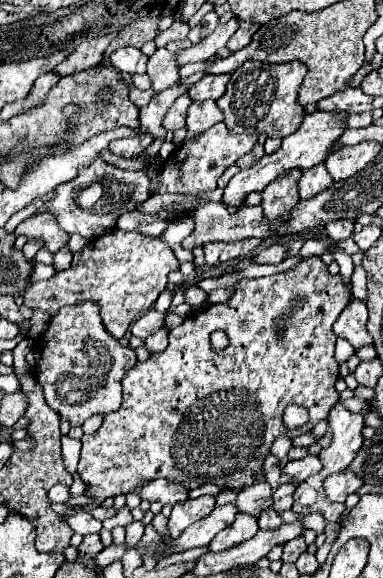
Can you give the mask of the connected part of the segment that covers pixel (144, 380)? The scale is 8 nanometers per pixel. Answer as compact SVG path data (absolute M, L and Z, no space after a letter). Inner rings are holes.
M312 256L312 258L306 258L306 260L298 262L294 268L290 268L286 272L280 272L280 274L274 274L274 276L242 278L240 282L234 284L234 292L232 292L232 296L226 302L212 304L212 306L208 306L204 310L198 310L198 312L192 312L188 318L184 318L184 322L178 328L168 332L168 348L164 352L150 354L150 358L146 362L138 362L132 370L126 372L126 376L122 378L124 398L122 398L120 408L116 412L112 412L112 414L106 414L102 426L94 434L90 434L90 436L84 434L82 436L82 452L80 452L80 462L78 462L78 474L88 484L88 492L86 494L96 496L94 502L84 504L82 508L84 510L92 510L94 506L100 506L104 502L104 498L116 496L118 492L128 494L128 492L132 492L136 488L138 482L152 480L152 478L166 478L166 480L178 482L178 484L182 484L186 488L198 488L198 486L204 486L204 484L210 482L210 484L216 484L216 486L222 486L222 488L230 488L230 490L244 490L244 488L248 488L248 486L252 486L256 482L262 482L264 474L258 468L262 466L266 454L270 452L272 440L282 436L282 434L286 434L286 436L308 434L320 420L328 420L330 410L340 400L340 396L338 396L338 392L334 388L335 382L339 378L340 364L334 358L336 334L332 332L332 324L340 316L340 312L346 308L348 300L350 300L348 286L342 282L340 274L338 276L330 276L328 266L318 256ZM216 330L226 332L226 336L230 340L230 344L224 350L220 350L220 352L214 350L212 342L210 342L210 336ZM286 404L306 406L308 412L310 412L308 424L298 428L298 430L288 430L284 426L284 422L282 422L282 412L284 412Z

